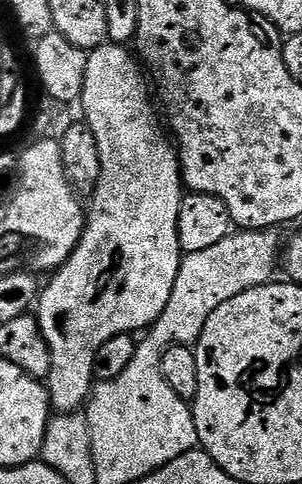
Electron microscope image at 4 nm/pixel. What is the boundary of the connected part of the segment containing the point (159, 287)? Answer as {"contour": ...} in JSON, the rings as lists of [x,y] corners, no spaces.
{"contour":[[[104,45],[87,55],[81,96],[82,118],[87,127],[93,129],[93,137],[97,137],[101,177],[97,181],[97,189],[89,196],[79,244],[62,267],[48,278],[51,280],[45,283],[37,300],[37,318],[51,354],[51,368],[45,386],[52,408],[59,413],[75,413],[86,404],[95,379],[97,349],[101,349],[105,341],[118,335],[142,332],[156,323],[161,313],[165,313],[181,262],[177,213],[181,209],[185,188],[183,176],[179,174],[179,157],[172,140],[165,131],[163,136],[159,128],[148,80],[136,56],[127,50],[123,45]]]}

